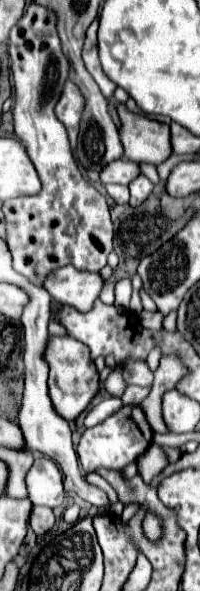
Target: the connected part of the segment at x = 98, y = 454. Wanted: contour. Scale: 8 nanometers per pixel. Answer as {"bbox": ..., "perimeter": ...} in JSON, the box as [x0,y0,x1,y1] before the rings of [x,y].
{"bbox":[77,405,151,473],"perimeter":[[[133,405],[133,407],[121,407],[117,413],[107,417],[103,423],[99,423],[91,429],[85,429],[85,433],[81,435],[81,441],[77,445],[77,455],[79,455],[81,467],[87,473],[91,473],[99,467],[123,469],[129,463],[133,463],[139,455],[143,455],[147,451],[149,443],[151,443],[151,427],[149,427],[143,411],[137,405]]]}

